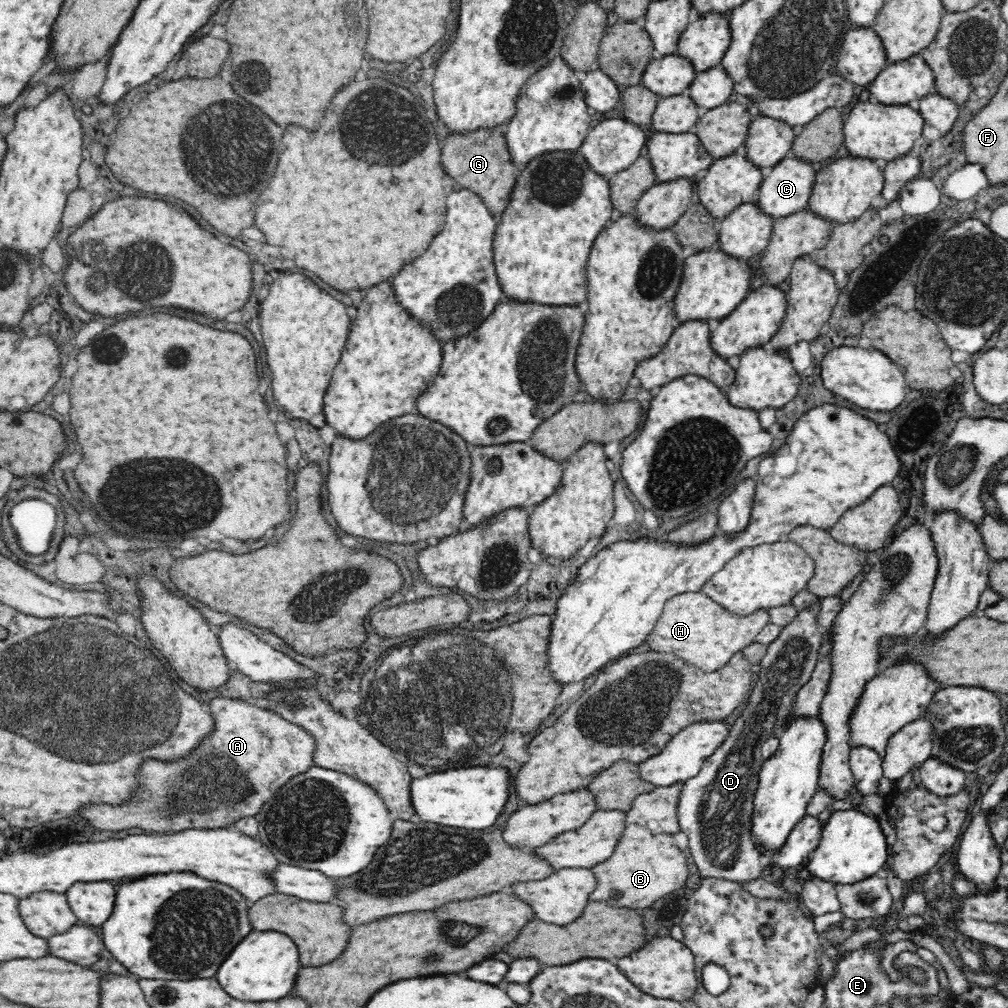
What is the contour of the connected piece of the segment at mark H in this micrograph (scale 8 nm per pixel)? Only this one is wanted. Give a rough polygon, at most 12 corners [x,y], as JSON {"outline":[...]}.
{"outline":[[701,591],[663,604],[645,642],[702,670],[754,642],[767,609],[739,615]]}

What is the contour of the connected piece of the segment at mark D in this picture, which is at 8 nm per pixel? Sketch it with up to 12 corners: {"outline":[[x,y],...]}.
{"outline":[[820,597],[766,644],[722,746],[680,782],[702,878],[761,876],[753,831],[766,738],[816,665]]}

